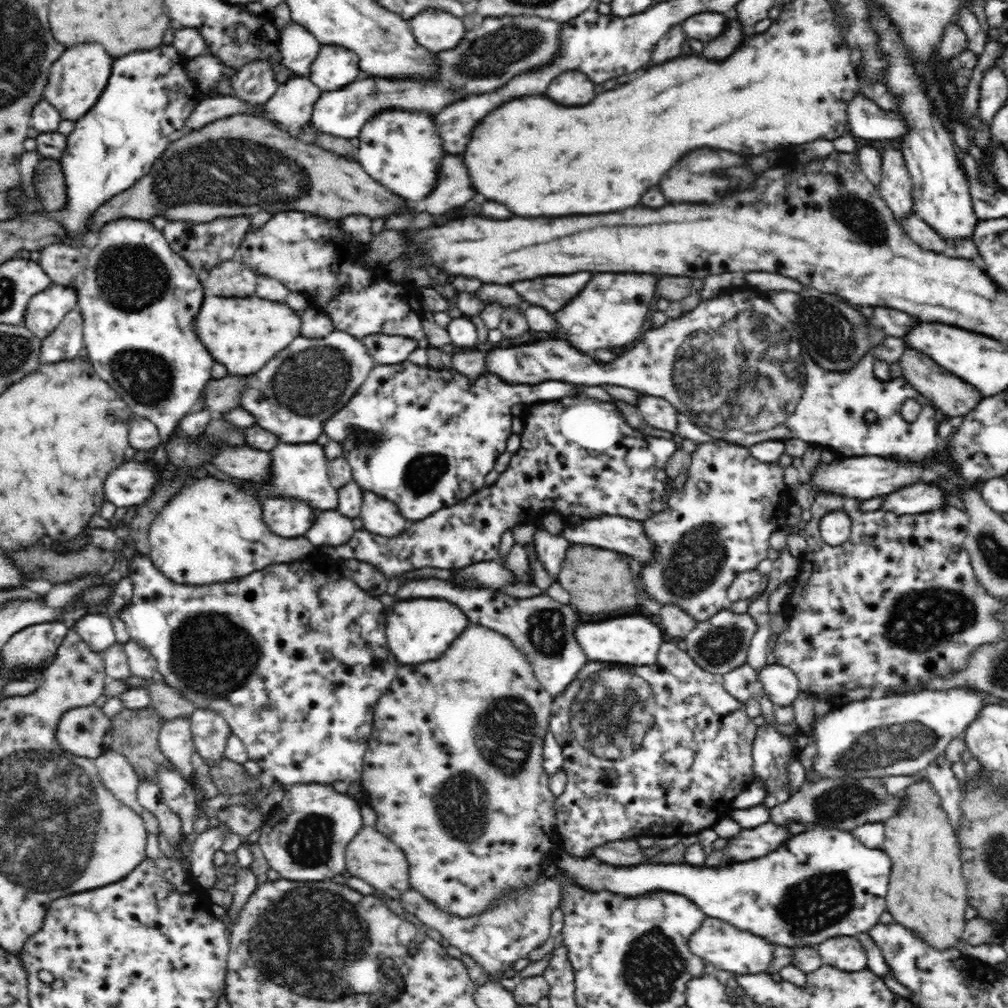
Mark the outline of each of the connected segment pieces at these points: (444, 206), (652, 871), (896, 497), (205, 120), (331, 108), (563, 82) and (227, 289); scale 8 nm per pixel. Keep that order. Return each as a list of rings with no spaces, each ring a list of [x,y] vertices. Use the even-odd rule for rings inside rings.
[[[446,155],[439,168],[438,184],[425,199],[414,202],[415,212],[440,215],[461,208],[468,200],[476,198],[476,190],[462,156]]]
[[[810,824],[804,831],[791,835],[788,840],[782,843],[780,848],[772,850],[766,854],[766,856],[755,858],[750,861],[741,861],[736,863],[736,866],[724,866],[723,864],[718,867],[706,867],[706,866],[690,866],[686,864],[650,864],[643,863],[637,866],[626,867],[614,867],[607,863],[602,863],[600,860],[596,860],[592,856],[576,857],[566,852],[563,847],[559,850],[559,862],[556,864],[558,873],[567,876],[570,879],[572,885],[578,885],[578,887],[588,892],[600,894],[600,891],[614,892],[615,895],[620,896],[640,896],[646,894],[652,894],[653,891],[667,891],[672,894],[682,894],[685,898],[688,898],[691,902],[694,902],[703,912],[706,917],[720,919],[738,930],[743,932],[750,932],[763,940],[766,940],[769,944],[774,946],[784,946],[786,948],[798,948],[798,947],[817,947],[822,942],[826,942],[830,938],[836,938],[838,936],[857,937],[858,934],[869,933],[870,930],[876,924],[879,924],[878,918],[883,912],[887,912],[886,898],[888,895],[888,885],[891,876],[892,862],[891,858],[880,848],[872,850],[871,847],[864,846],[851,832],[843,831],[840,829],[827,829],[823,826]]]
[[[912,483],[882,498],[883,509],[897,515],[928,512],[947,508],[946,492],[927,483]]]
[[[206,96],[195,109],[183,125],[185,131],[193,131],[206,126],[209,122],[214,122],[218,118],[232,116],[232,114],[248,114],[248,106],[251,105],[238,97]]]
[[[503,15],[500,18],[488,16],[480,28],[470,30],[460,46],[448,52],[437,53],[440,60],[440,76],[434,82],[424,84],[418,78],[406,80],[386,80],[386,78],[366,78],[346,85],[335,91],[321,91],[310,116],[310,125],[320,133],[340,138],[356,138],[363,126],[386,109],[412,110],[418,113],[440,114],[446,106],[466,98],[468,94],[484,94],[500,88],[506,80],[524,72],[532,66],[544,66],[554,60],[558,46],[560,23],[555,19],[545,19],[528,15]]]
[[[564,72],[562,76],[554,78],[546,94],[554,102],[564,102],[564,106],[588,104],[596,96],[594,84],[580,72]]]
[[[237,258],[212,266],[205,281],[208,294],[216,296],[252,296],[258,274],[245,267]]]

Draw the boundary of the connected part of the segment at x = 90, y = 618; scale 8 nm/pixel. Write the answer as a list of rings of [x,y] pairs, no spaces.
[[[86,613],[76,620],[72,629],[92,651],[100,654],[117,641],[110,619],[102,613]]]

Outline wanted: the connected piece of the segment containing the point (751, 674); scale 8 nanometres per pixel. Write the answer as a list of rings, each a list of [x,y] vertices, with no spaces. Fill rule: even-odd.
[[[749,664],[727,672],[723,677],[725,689],[740,702],[745,703],[755,695],[761,694],[762,687],[758,681],[757,671]]]

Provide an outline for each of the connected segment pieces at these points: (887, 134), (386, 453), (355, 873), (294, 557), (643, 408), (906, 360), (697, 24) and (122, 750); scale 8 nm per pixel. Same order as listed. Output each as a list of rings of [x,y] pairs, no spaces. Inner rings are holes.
[[[864,93],[856,94],[847,104],[847,132],[855,137],[864,138],[872,143],[900,138],[906,132],[905,121],[901,113],[895,110],[882,110],[878,103],[866,97]]]
[[[409,360],[392,365],[376,364],[363,386],[360,386],[359,390],[352,396],[351,401],[339,413],[324,422],[323,433],[330,441],[333,440],[342,446],[342,457],[352,469],[352,480],[356,481],[356,484],[362,490],[372,491],[374,494],[393,502],[401,510],[402,516],[411,523],[428,518],[429,515],[444,507],[454,506],[457,502],[467,499],[485,486],[484,478],[486,478],[488,472],[494,469],[494,463],[496,463],[498,457],[506,452],[507,440],[513,434],[512,420],[514,415],[512,415],[511,409],[514,408],[514,405],[520,403],[527,405],[537,401],[554,401],[556,398],[573,397],[574,394],[573,385],[556,381],[540,382],[539,384],[508,384],[500,376],[490,372],[471,379],[468,375],[462,374],[454,368],[432,369],[430,366],[417,365]]]
[[[361,827],[357,835],[347,844],[345,854],[347,876],[362,879],[393,900],[401,899],[405,891],[412,890],[409,884],[409,863],[406,861],[404,851],[385,834],[376,830],[376,827]]]
[[[192,480],[158,513],[148,531],[148,557],[165,577],[185,585],[242,578],[270,565],[307,559],[317,550],[305,536],[284,538],[273,534],[264,523],[263,505],[228,480]]]
[[[643,395],[637,399],[634,406],[640,419],[658,430],[666,430],[673,434],[677,430],[677,423],[682,420],[680,413],[664,398]]]
[[[910,345],[905,346],[904,354],[899,360],[903,370],[903,378],[915,390],[918,390],[924,397],[928,398],[936,409],[941,410],[946,418],[958,421],[968,412],[976,408],[982,402],[982,395],[968,383],[958,378],[955,374],[947,371],[944,367],[936,364],[928,355],[917,351]]]
[[[703,12],[692,15],[683,22],[683,29],[690,39],[696,39],[705,45],[728,34],[729,20],[722,13]]]
[[[149,705],[142,709],[123,708],[111,720],[111,749],[126,757],[138,775],[139,783],[152,782],[157,784],[160,769],[168,769],[180,773],[166,758],[159,748],[159,732],[165,719]]]

